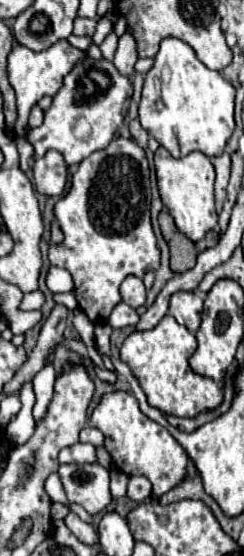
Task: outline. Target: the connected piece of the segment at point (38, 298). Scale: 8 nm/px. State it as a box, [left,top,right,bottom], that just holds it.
[20,291,44,311]

